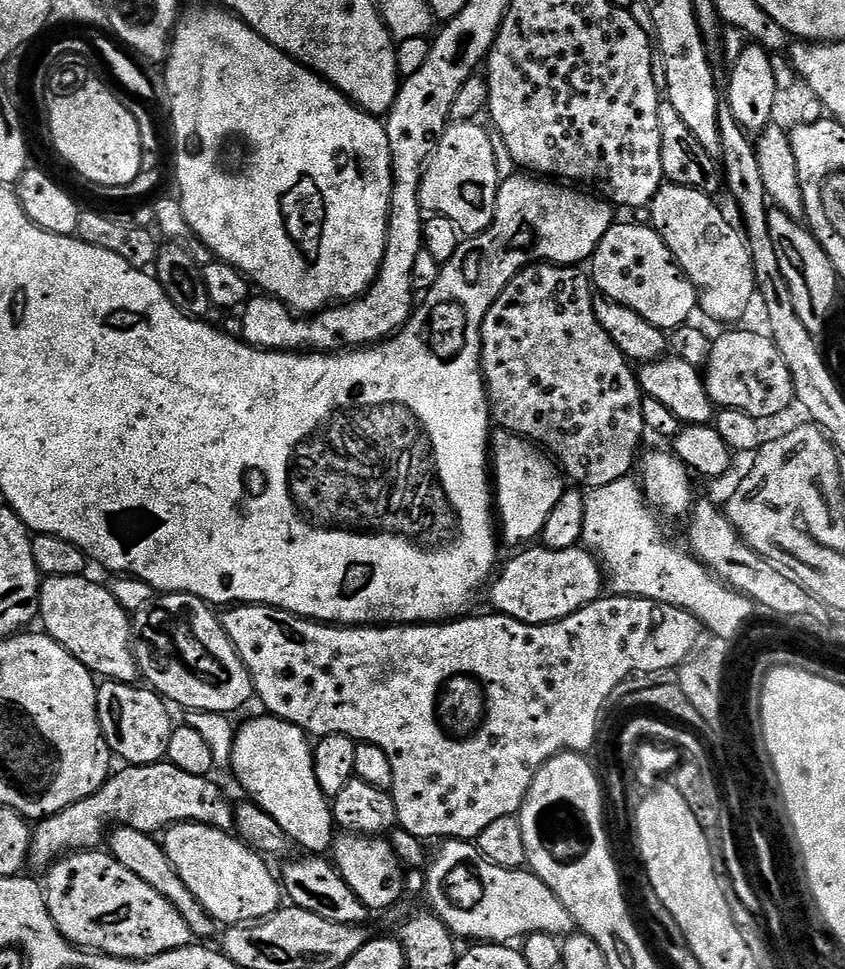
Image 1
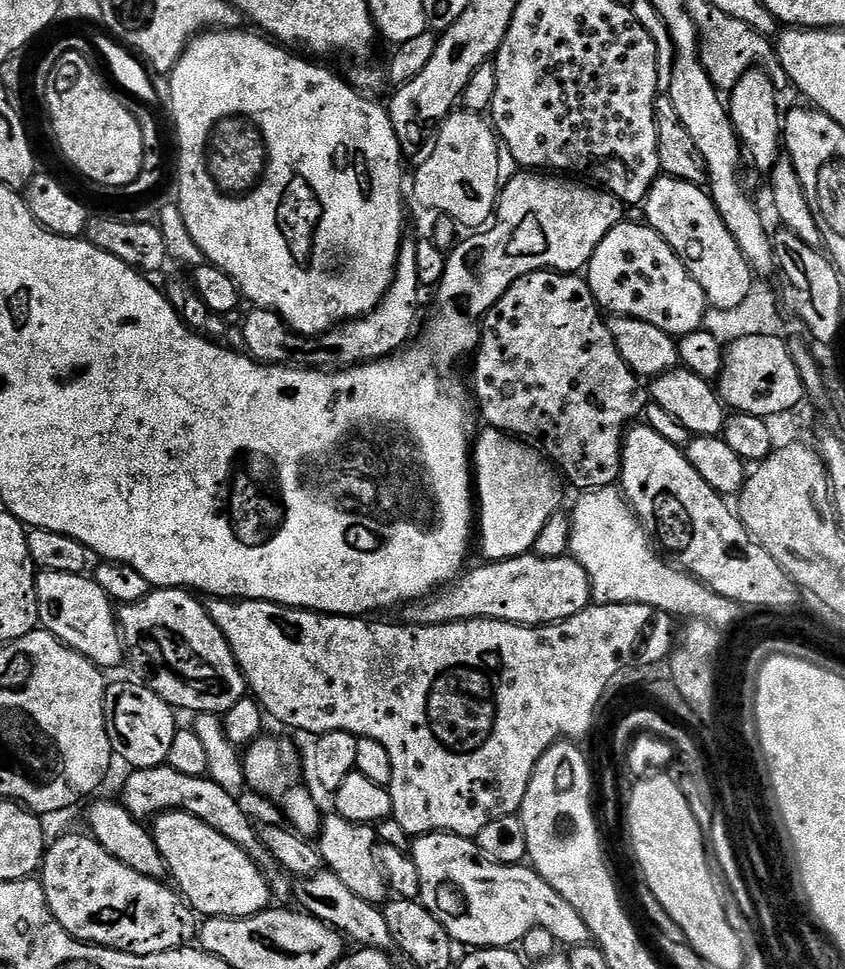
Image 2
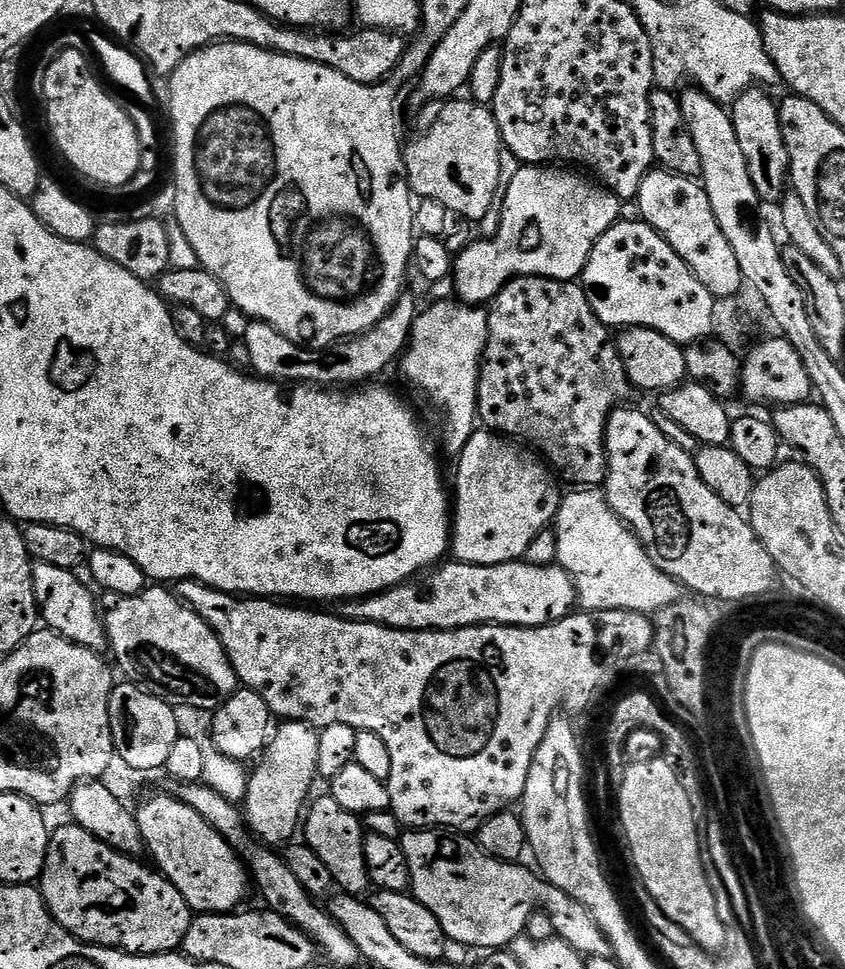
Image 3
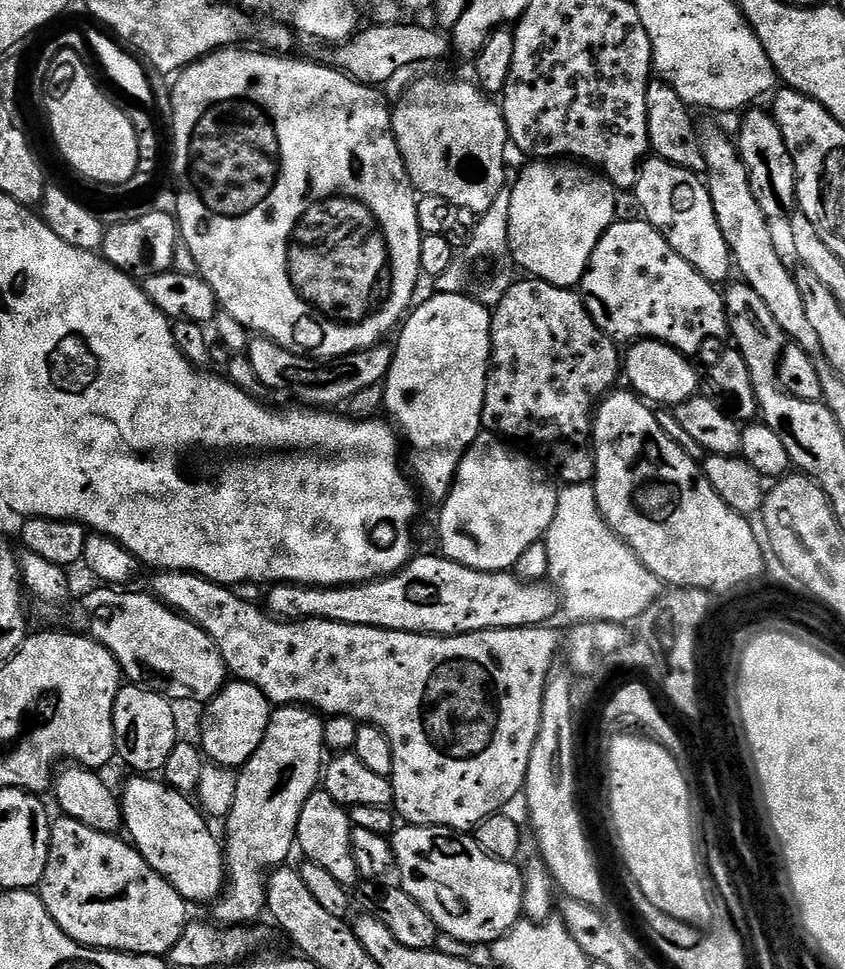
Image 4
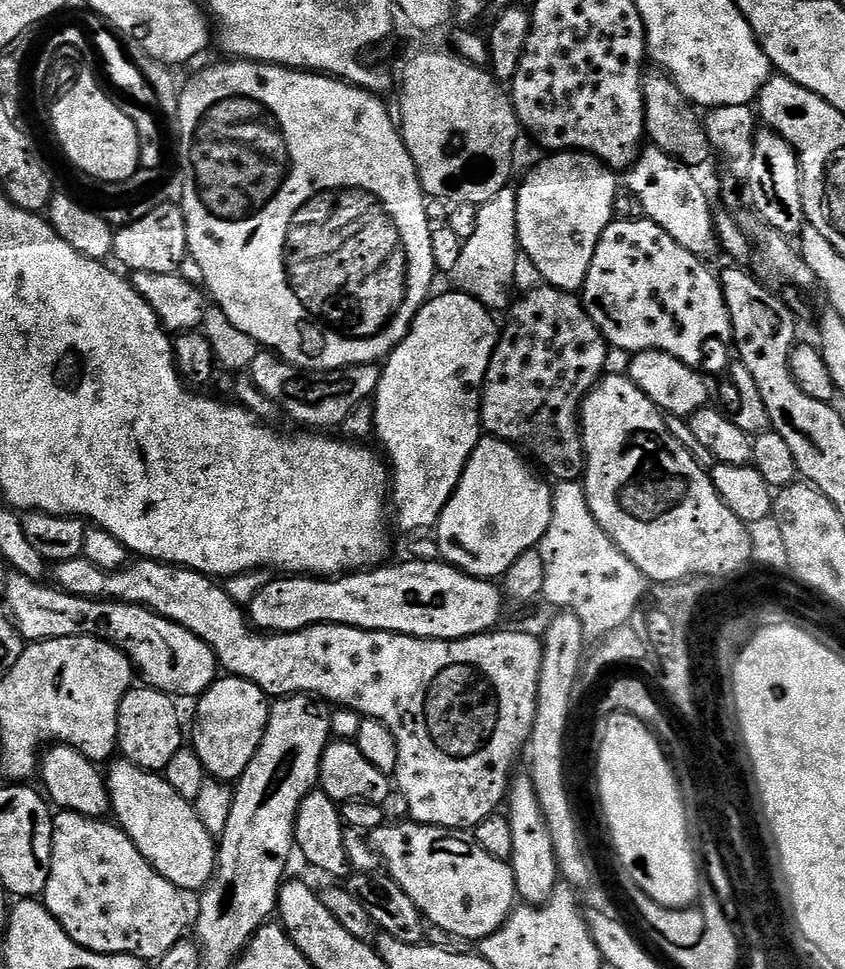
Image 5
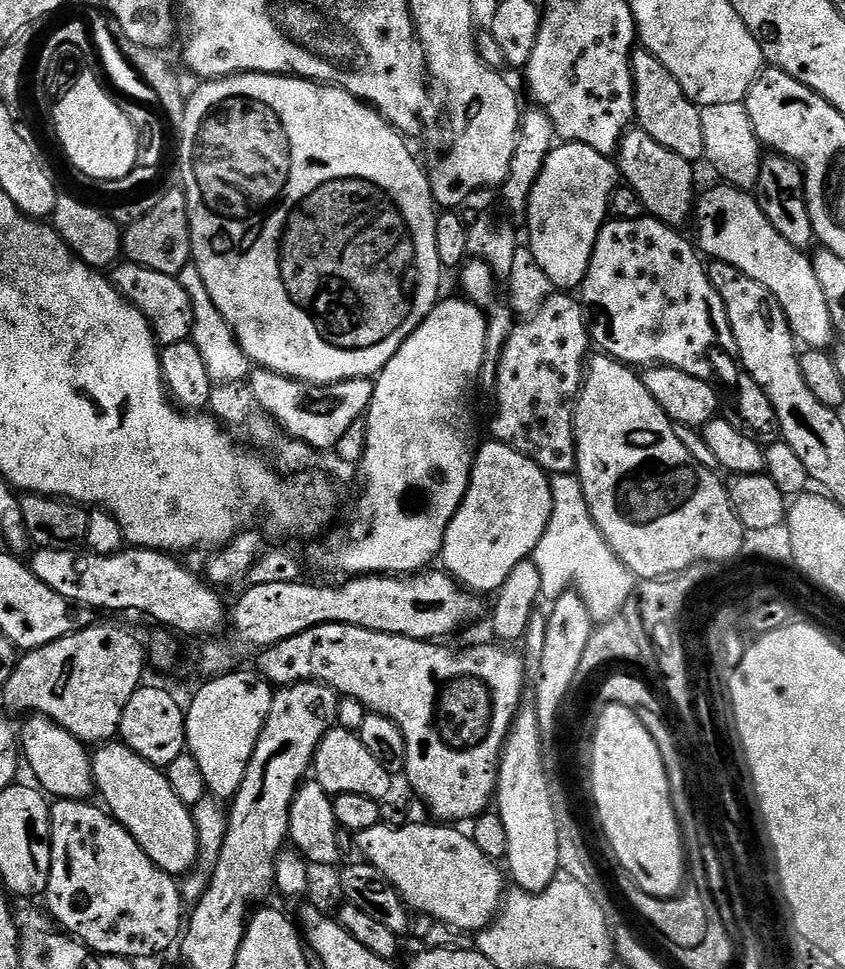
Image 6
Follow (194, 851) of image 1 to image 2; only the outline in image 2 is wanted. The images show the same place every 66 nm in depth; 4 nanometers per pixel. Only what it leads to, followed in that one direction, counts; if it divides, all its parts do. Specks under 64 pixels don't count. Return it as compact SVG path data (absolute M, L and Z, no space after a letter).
M161 812L159 816L155 817L150 831L156 839L156 845L162 854L171 879L176 879L174 881L175 887L193 913L204 918L228 917L234 920L258 915L269 907L270 901L268 899L271 898L272 892L268 889L270 887L268 877L261 872L259 866L241 848L234 846L234 842L230 842L230 838L222 838L222 834L218 834L218 830L206 826L206 822L202 822L185 812Z

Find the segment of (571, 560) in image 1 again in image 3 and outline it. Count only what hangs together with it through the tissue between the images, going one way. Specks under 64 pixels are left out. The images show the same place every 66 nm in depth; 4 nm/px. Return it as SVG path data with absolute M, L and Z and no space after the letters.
M512 560L509 564L461 564L459 562L441 563L431 570L400 584L397 588L388 588L385 592L378 592L375 596L366 596L359 600L350 600L343 605L343 619L361 620L367 624L384 624L387 628L401 628L407 632L452 632L456 628L474 628L478 624L502 624L510 628L541 628L547 624L558 622L562 618L573 615L577 607L576 587L565 568L559 566L546 567L544 565L532 565L520 560Z

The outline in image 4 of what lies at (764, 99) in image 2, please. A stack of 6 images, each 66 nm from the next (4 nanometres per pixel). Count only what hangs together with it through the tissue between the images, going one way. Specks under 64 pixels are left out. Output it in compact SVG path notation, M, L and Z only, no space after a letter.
M749 109L741 119L740 131L736 134L736 145L740 156L747 166L748 177L751 180L751 190L757 199L763 213L771 221L780 218L787 219L797 209L796 202L796 164L792 152L782 138L781 128L777 126L775 117L769 111Z

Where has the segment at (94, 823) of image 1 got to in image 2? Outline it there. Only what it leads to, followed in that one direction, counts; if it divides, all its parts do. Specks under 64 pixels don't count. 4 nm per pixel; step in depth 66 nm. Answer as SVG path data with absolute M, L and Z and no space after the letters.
M161 766L159 768L137 768L127 773L124 780L124 797L122 803L131 816L141 822L151 821L161 812L185 812L218 830L222 838L230 838L234 846L238 846L243 852L257 864L268 877L269 881L276 882L282 876L281 869L276 860L266 850L266 846L260 841L260 833L257 825L252 825L250 817L244 813L244 808L237 797L231 796L218 782L209 780L207 776L191 776L190 774L178 774L178 770Z

